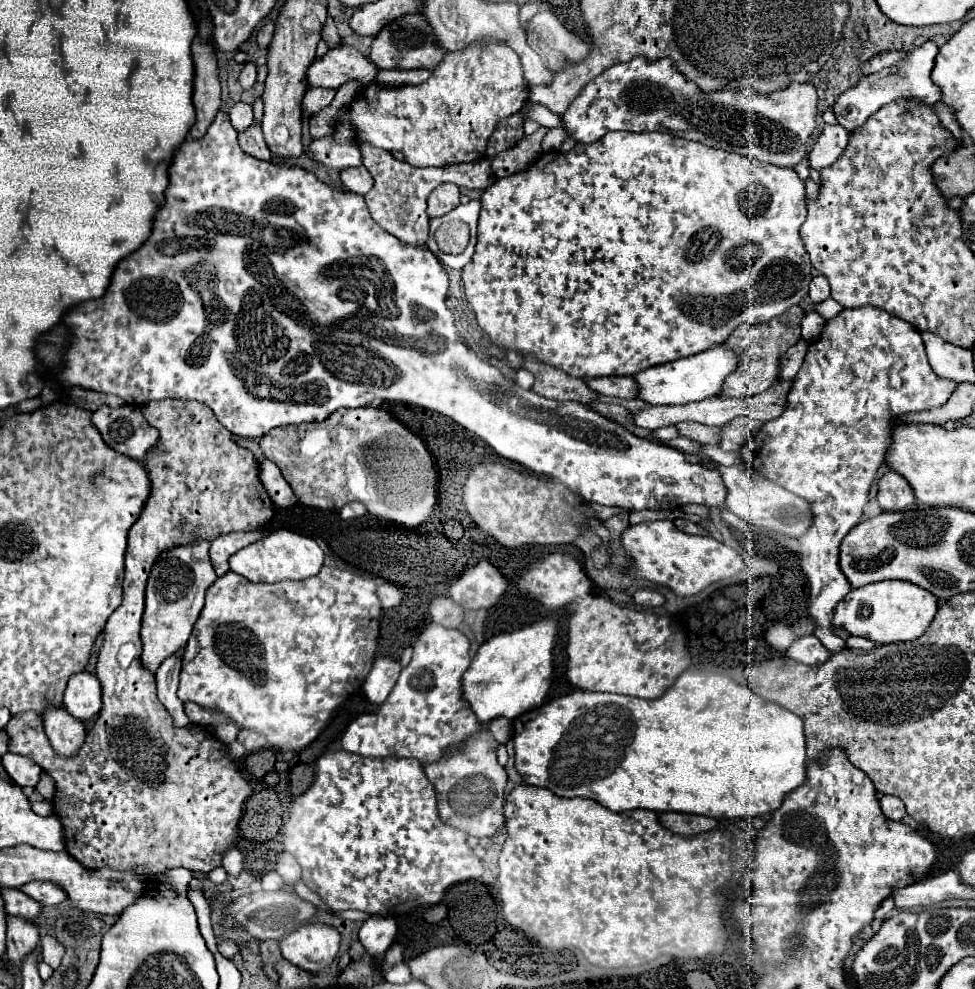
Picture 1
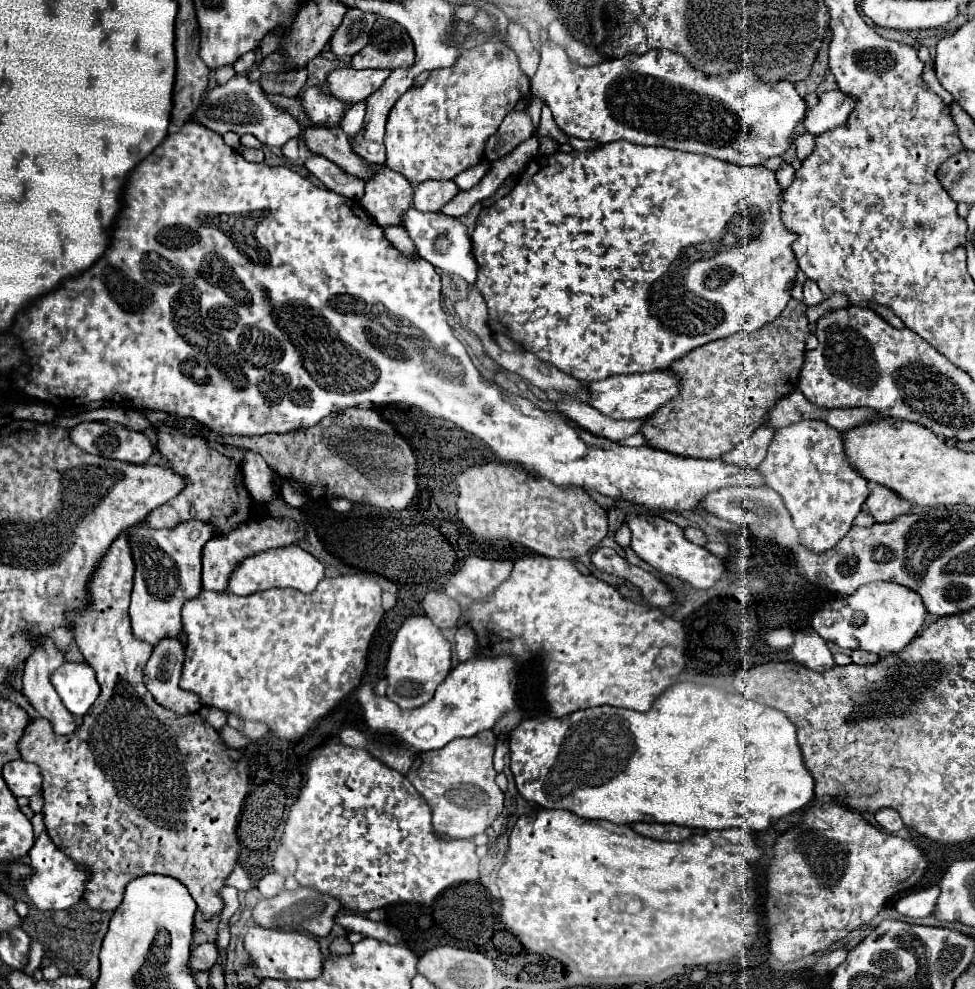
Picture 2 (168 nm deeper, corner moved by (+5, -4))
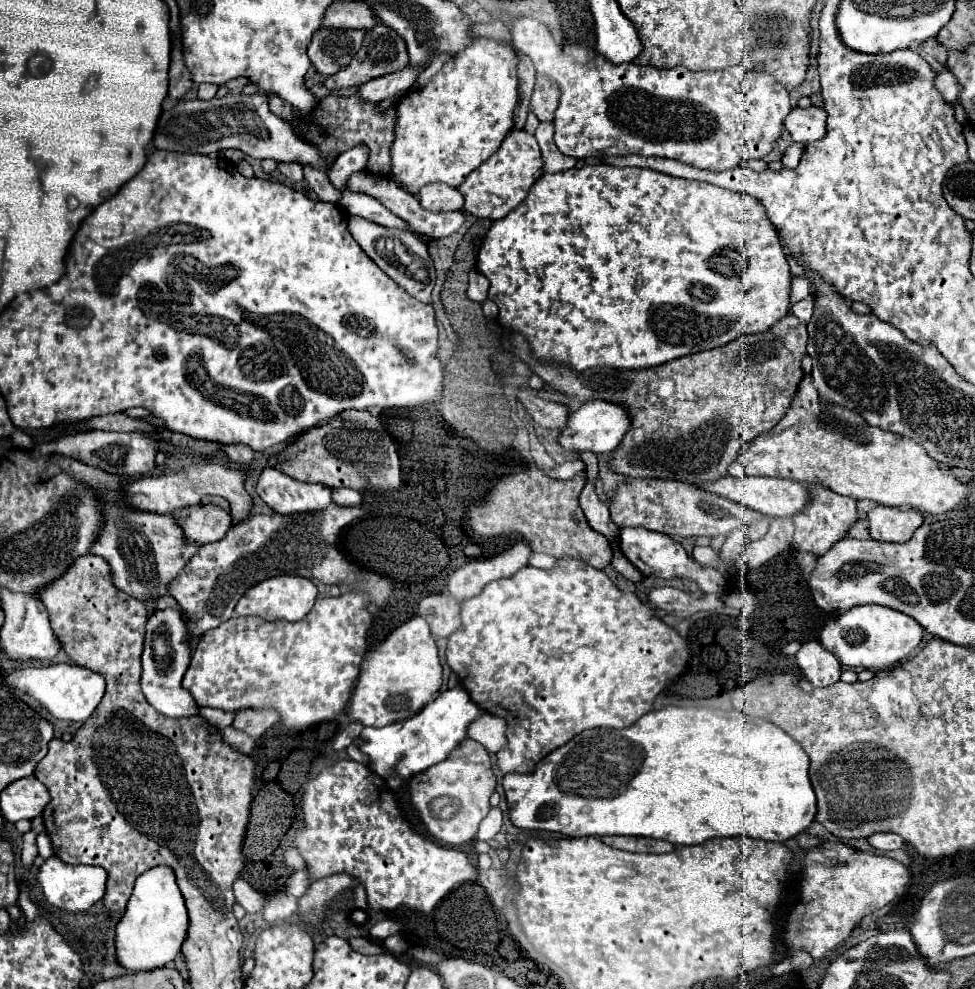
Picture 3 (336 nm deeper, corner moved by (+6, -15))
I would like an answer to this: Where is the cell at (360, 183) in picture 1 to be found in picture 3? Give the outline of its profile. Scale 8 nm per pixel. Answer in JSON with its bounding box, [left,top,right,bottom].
[279,162,305,182]

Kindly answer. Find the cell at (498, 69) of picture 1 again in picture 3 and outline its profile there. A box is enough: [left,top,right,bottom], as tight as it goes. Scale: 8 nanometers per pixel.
[389,38,519,196]

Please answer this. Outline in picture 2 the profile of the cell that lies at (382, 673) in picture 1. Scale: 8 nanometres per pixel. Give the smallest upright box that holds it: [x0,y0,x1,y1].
[358,655,518,755]

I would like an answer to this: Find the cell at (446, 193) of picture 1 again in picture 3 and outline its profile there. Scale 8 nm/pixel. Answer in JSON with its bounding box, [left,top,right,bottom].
[419,184,463,212]

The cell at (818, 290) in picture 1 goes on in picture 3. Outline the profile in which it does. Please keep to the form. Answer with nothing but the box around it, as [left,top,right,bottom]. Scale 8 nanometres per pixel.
[791,294,815,324]

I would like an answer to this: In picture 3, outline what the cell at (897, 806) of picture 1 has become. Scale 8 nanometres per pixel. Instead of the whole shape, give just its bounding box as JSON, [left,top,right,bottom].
[867,832,903,852]

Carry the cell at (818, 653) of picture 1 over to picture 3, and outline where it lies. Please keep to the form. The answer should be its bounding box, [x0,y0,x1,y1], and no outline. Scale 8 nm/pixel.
[797,640,841,686]

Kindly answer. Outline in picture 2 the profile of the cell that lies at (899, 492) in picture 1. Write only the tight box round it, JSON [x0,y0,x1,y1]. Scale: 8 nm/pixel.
[866,485,912,523]

